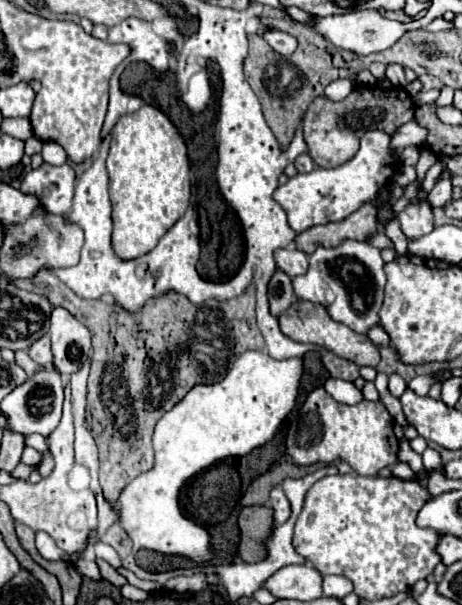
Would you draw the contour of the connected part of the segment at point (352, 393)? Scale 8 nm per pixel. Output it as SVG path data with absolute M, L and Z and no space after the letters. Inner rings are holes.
M330 378L330 380L326 380L324 388L340 404L358 404L364 398L362 392L352 382L346 382L346 380Z

